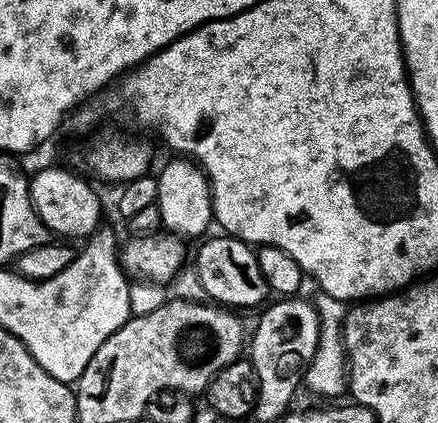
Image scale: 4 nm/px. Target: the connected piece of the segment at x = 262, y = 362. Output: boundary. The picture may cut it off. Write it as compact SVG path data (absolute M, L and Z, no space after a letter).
M283 297L275 301L279 303L268 302L262 308L263 316L255 327L255 336L252 339L250 336L249 358L257 373L260 404L289 402L295 390L301 387L303 374L313 361L319 340L319 318L314 302L303 298Z

